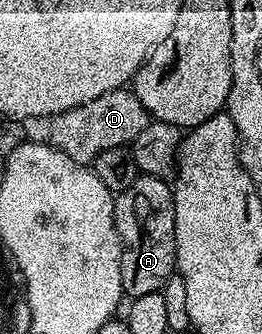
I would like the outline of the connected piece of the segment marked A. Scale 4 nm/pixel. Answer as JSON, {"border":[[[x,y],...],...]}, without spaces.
{"border":[[[139,174],[113,201],[115,230],[121,239],[121,291],[132,298],[160,292],[175,274],[175,206],[173,189],[164,179]]]}

